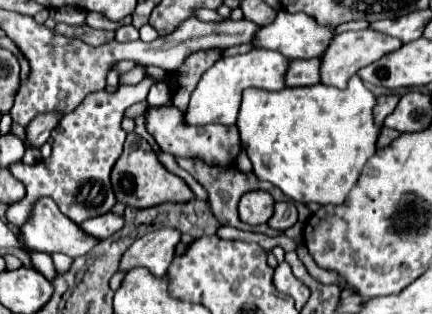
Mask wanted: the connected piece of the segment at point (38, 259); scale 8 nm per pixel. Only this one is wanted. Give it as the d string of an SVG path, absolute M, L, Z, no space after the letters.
M17 234L17 238L19 238L19 242L21 242L21 248L23 248L25 252L29 252L33 268L37 268L37 272L41 272L41 274L43 274L47 280L55 278L55 276L57 276L57 270L55 270L55 266L53 266L51 256L49 256L49 254L43 254L43 252L33 252L33 250L27 250L27 246L23 244L21 234Z

